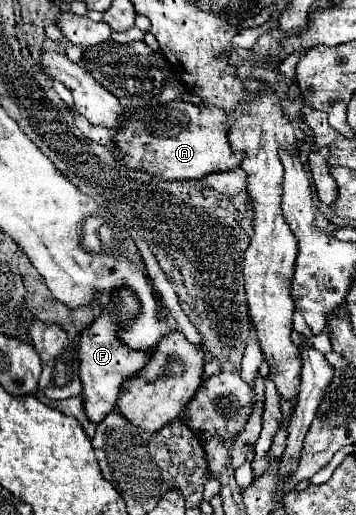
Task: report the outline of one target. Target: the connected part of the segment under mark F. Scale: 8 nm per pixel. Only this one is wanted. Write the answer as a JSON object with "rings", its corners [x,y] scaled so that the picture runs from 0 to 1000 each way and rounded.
{"rings":[[[360,557],[320,561],[320,569],[309,569],[309,596],[303,600],[287,596],[264,627],[225,650],[225,736],[236,748],[230,771],[242,806],[264,821],[281,821],[303,802],[326,794],[343,744],[360,732],[376,732],[427,697],[427,685],[393,685],[382,678],[360,678],[360,670],[348,670],[326,647],[326,639],[337,639],[348,623],[382,619],[388,608],[393,608],[393,581]]]}

